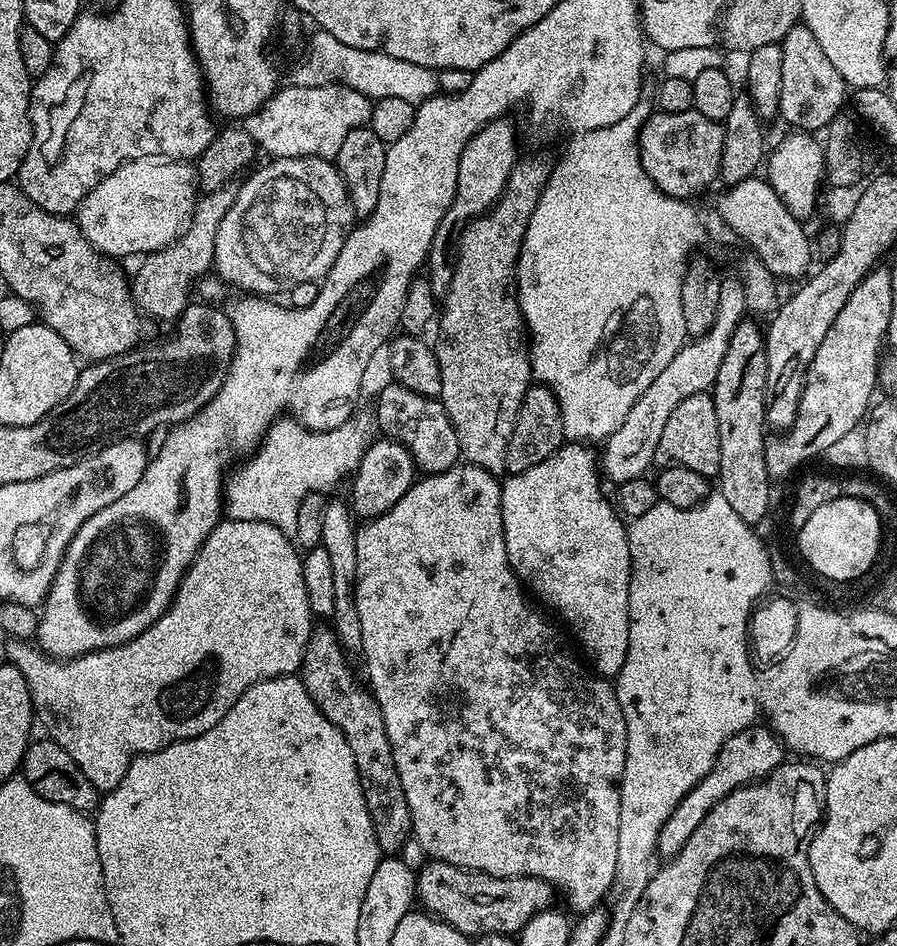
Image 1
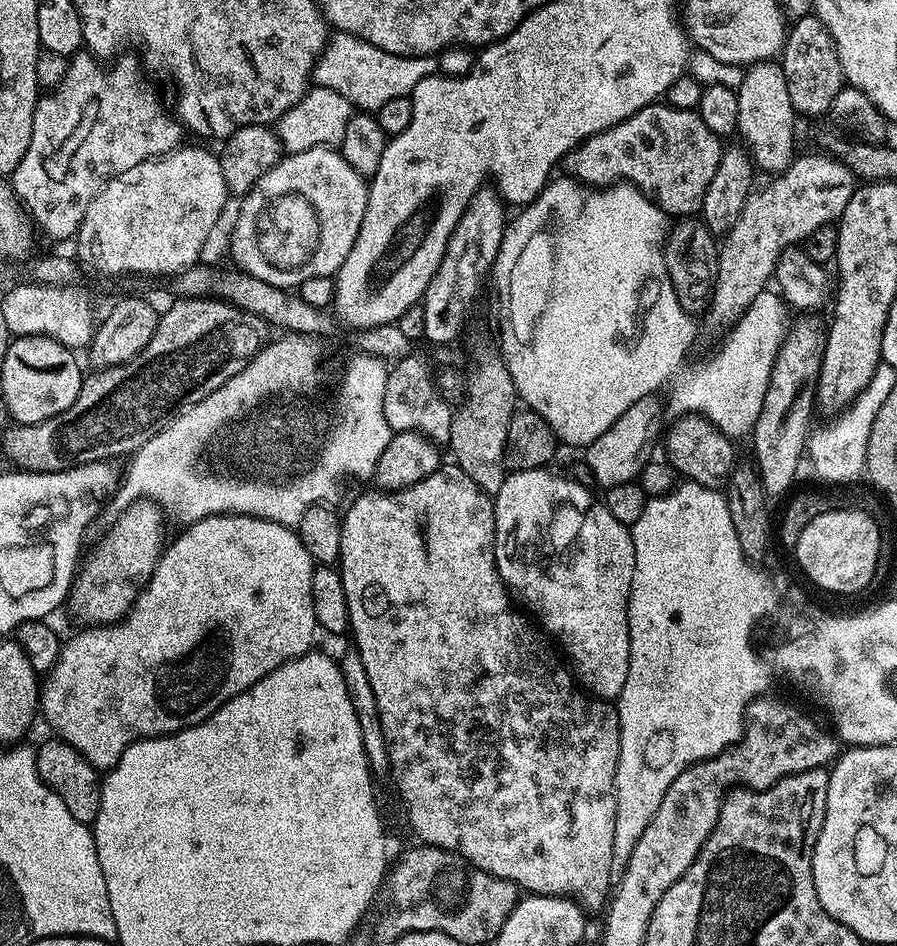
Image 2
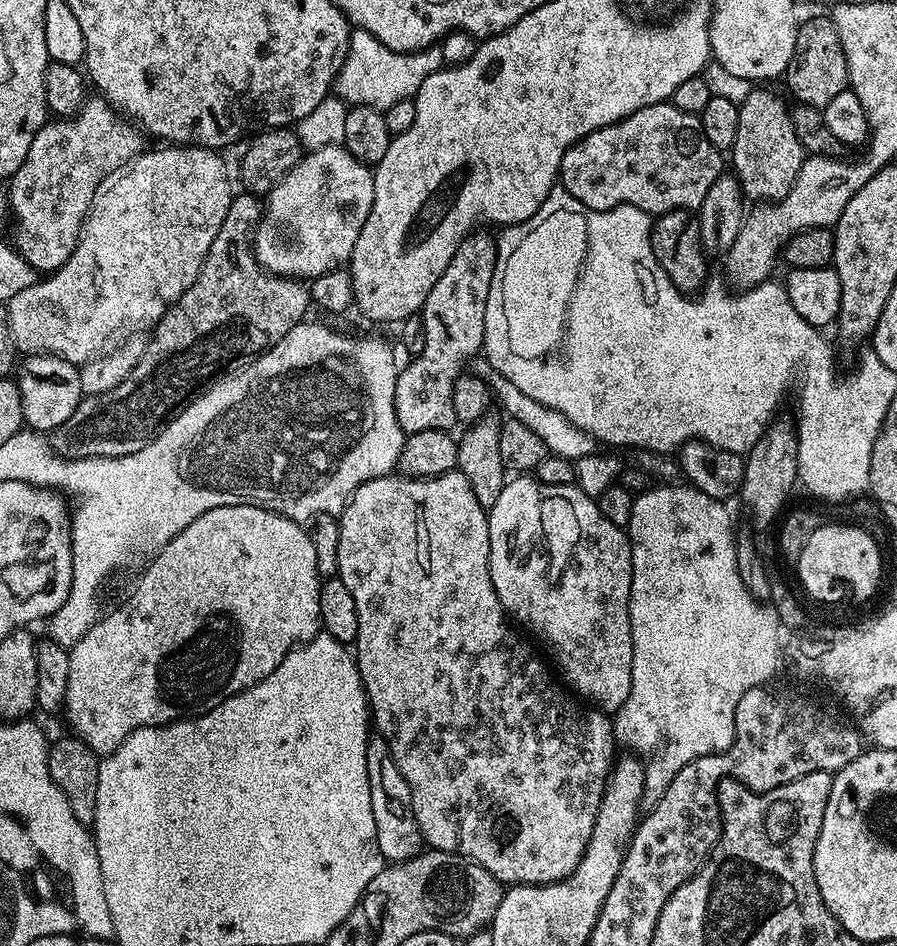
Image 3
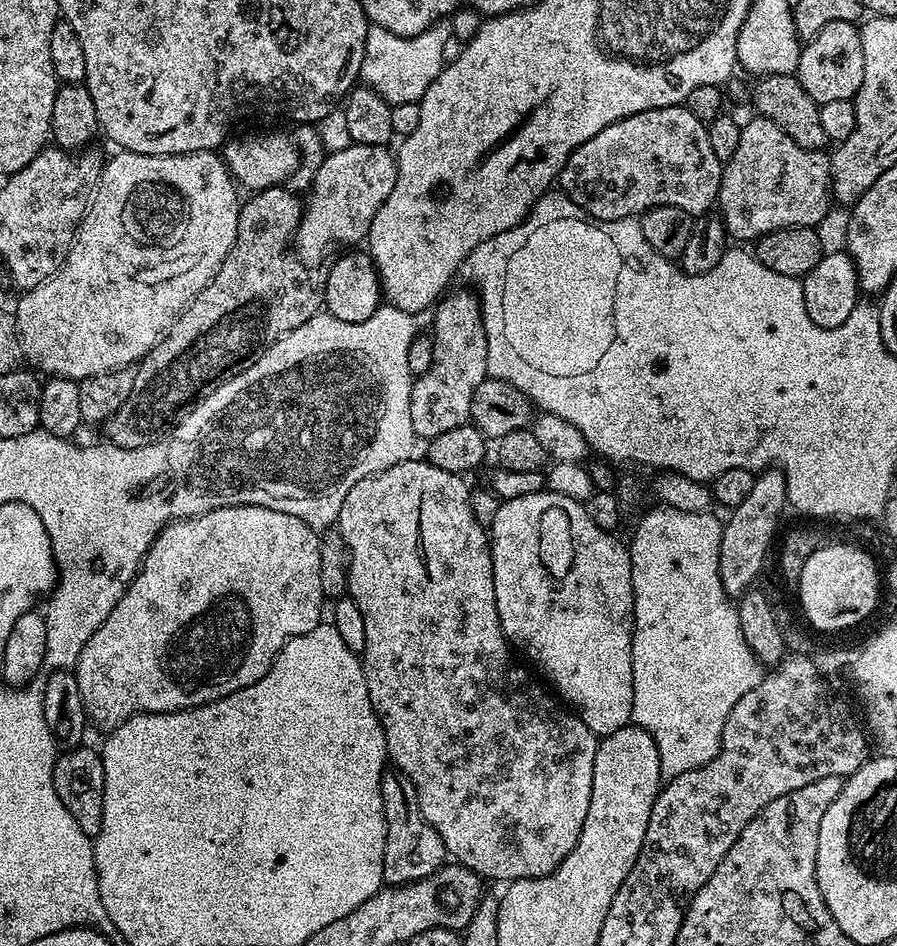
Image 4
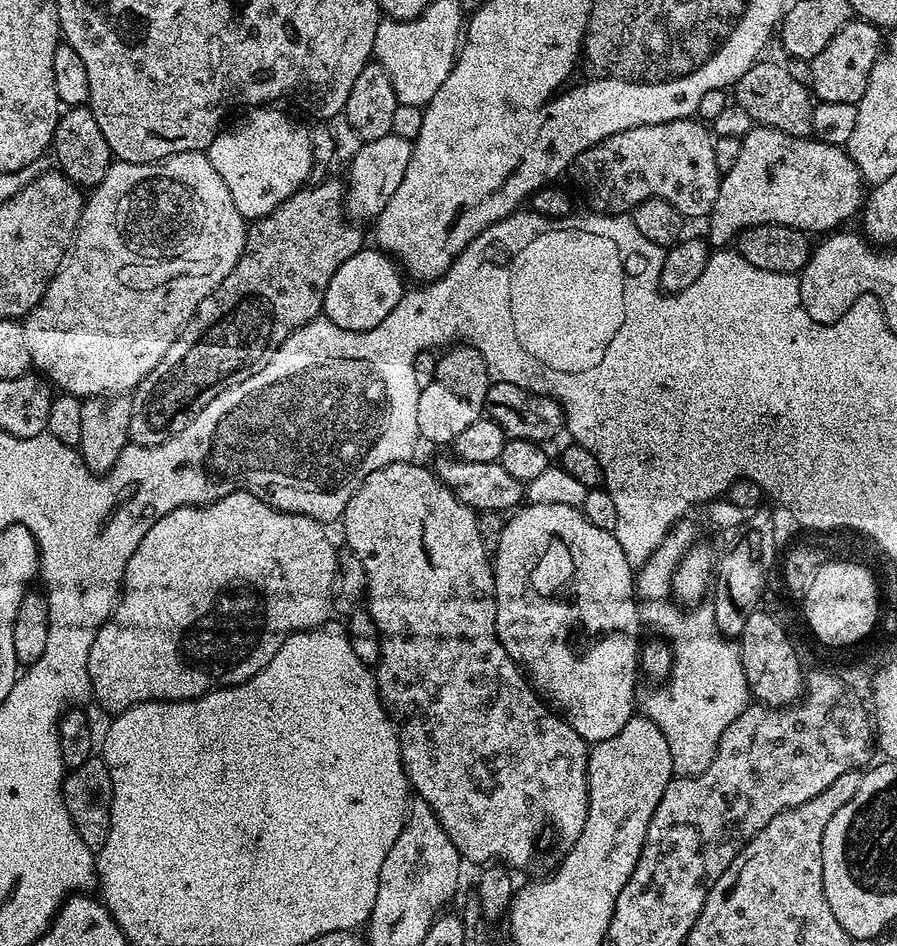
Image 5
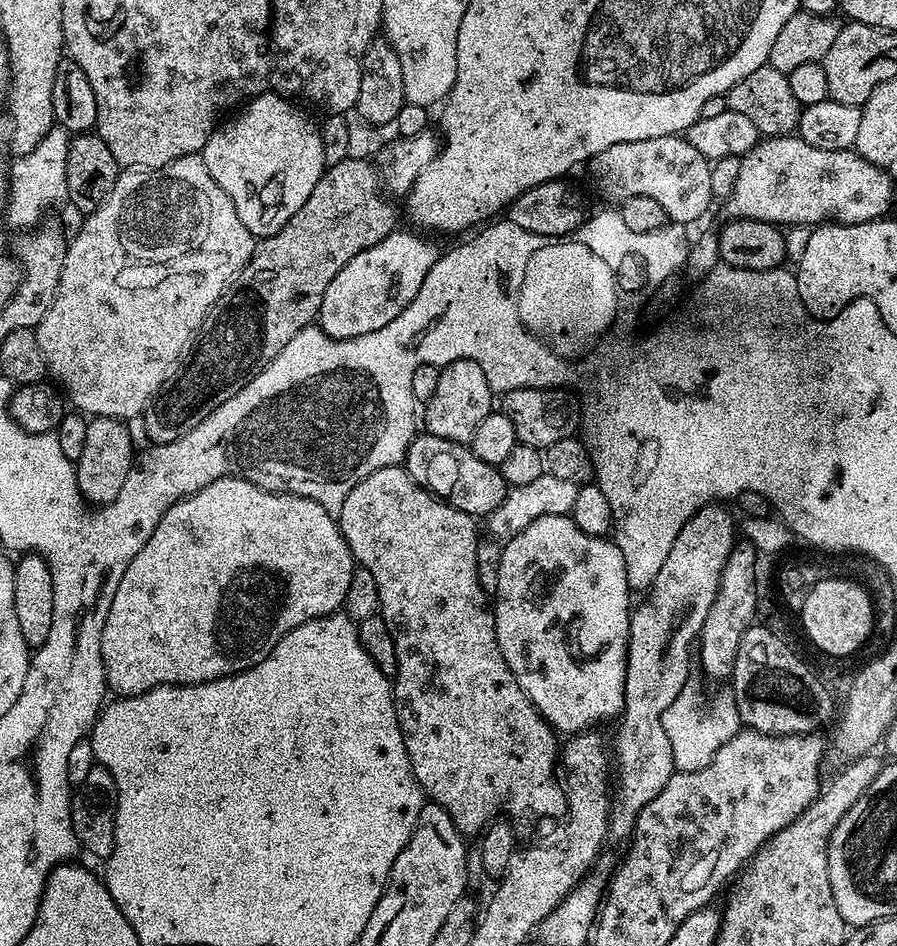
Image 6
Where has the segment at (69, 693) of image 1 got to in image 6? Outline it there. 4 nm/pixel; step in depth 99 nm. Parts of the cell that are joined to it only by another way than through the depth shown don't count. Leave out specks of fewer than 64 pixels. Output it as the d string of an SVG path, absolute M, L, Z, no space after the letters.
M223 476L221 480L210 482L210 486L193 496L185 496L169 512L165 512L154 534L150 534L146 546L142 546L130 566L126 566L126 574L122 574L118 590L114 590L110 610L102 626L100 653L104 663L105 685L111 691L113 688L117 697L123 698L137 696L151 688L161 688L163 684L204 684L207 680L220 680L236 672L245 672L262 662L262 658L266 658L270 650L274 650L274 646L290 629L317 620L319 616L331 616L337 611L344 603L346 590L350 590L353 567L352 551L344 541L344 535L340 533L337 517L310 497L290 496L286 492L268 492L240 476Z

